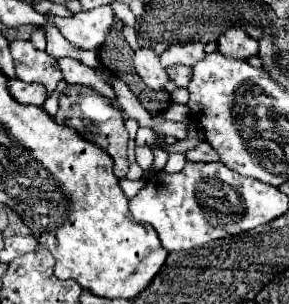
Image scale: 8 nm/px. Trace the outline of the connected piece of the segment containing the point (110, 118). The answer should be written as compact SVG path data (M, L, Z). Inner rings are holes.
M68 85L66 91L60 95L60 107L54 117L58 123L64 123L72 129L76 129L84 139L88 139L94 145L100 145L112 159L114 159L114 175L116 177L126 177L128 171L128 157L126 157L126 145L128 145L128 133L124 127L124 117L122 111L112 105L110 99L98 95L96 91L88 87L74 87Z

